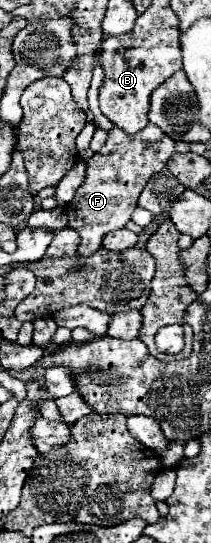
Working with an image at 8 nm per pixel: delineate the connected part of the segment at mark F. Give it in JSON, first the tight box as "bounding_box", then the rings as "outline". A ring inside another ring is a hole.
{"bounding_box":[67,123,189,257],"outline":[[[147,123],[147,127],[135,135],[127,135],[125,131],[113,127],[101,151],[87,161],[87,175],[67,205],[69,227],[81,235],[81,245],[77,249],[79,257],[93,255],[101,247],[105,233],[125,227],[147,181],[165,167],[171,155],[187,151],[189,143],[173,141],[153,123]]]}

